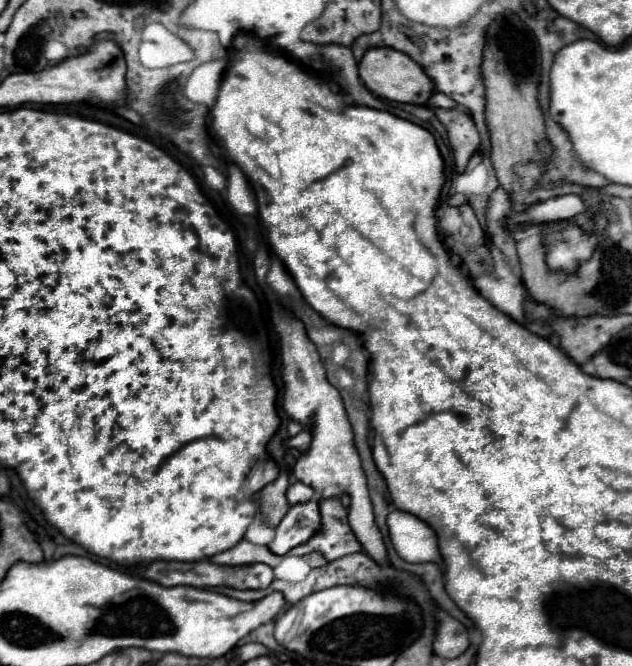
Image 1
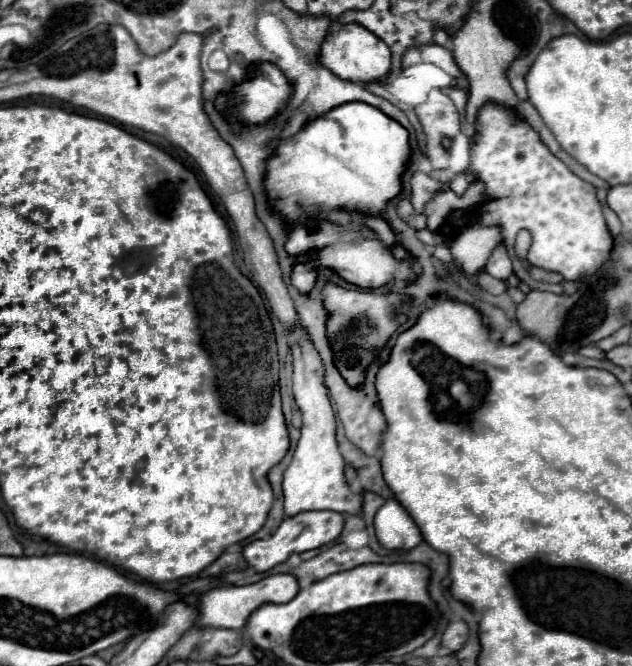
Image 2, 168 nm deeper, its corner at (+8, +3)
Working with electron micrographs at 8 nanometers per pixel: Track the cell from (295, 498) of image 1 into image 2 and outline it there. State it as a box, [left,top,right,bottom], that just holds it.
[282,330,362,516]

